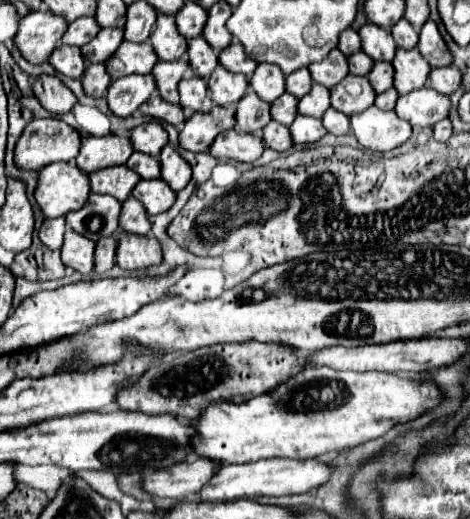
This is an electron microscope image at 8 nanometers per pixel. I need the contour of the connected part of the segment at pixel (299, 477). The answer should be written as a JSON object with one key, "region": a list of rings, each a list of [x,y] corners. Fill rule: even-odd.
{"region":[[[274,458],[274,460],[258,460],[250,464],[230,464],[222,466],[218,474],[202,488],[200,496],[208,502],[212,500],[238,500],[238,498],[258,498],[258,496],[286,496],[286,494],[304,494],[320,488],[328,482],[332,474],[332,466],[318,460],[288,460],[288,458]]]}

